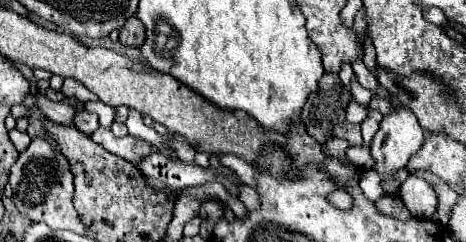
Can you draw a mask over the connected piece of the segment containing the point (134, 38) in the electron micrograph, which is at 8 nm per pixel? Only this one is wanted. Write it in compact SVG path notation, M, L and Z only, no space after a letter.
M133 16L133 18L129 18L125 22L125 26L119 32L119 42L127 44L127 46L135 46L135 48L143 46L143 42L145 42L145 26L137 16Z

